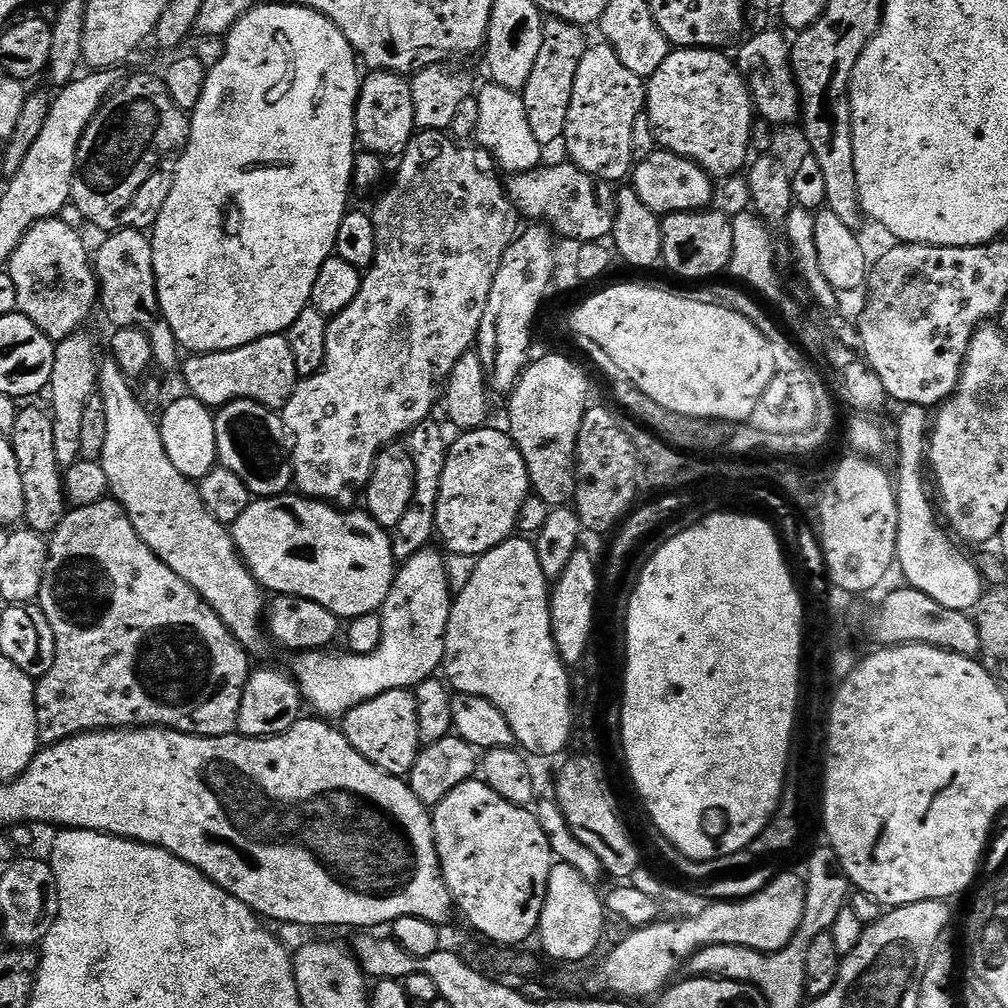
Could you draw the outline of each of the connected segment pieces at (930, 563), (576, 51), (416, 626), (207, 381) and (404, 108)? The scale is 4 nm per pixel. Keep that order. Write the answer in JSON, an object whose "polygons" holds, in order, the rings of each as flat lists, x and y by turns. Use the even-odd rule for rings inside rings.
{"polygons":[[[905,404,899,409,900,417,896,420,896,472,894,468,894,483,896,485,896,501,898,502,898,542,896,543,896,559,898,568,904,571,907,587,922,590,922,594,930,594,934,602,942,602,950,610,971,613,985,594,986,581,981,569,976,568,956,549,957,541,936,521,936,512,932,509,932,500,928,497,928,488,924,485,926,476,926,457,930,439,929,409,917,404]],[[548,18,544,21,542,50,538,50,538,62,522,90,526,118,530,118,530,130,542,146,563,141,566,130,566,114,570,110,570,98,574,90,574,78,578,74,578,62,586,54,590,40,584,37,585,29,565,20]],[[435,547,423,548,418,554,399,565,394,582,390,586,390,594,386,598,382,611,379,613,382,622,382,642,370,654,365,656,334,656,331,651,317,650,301,652,295,657,291,675,297,686,303,703,313,708,320,718,343,718,348,711,378,694,390,690,415,689,417,684,435,677,441,671,444,662,444,647,446,646,446,626,450,622,454,593,448,584,448,575,444,565,445,557,435,552]],[[287,335,267,336,225,352,192,354,183,361,182,373,190,396,212,410,235,400,253,400,273,410,282,410,296,389,298,377,294,354,290,354]],[[369,71,360,81,360,97,356,103,356,138,359,147,375,152,381,158,396,158,404,153,416,131,411,83,398,72]]]}

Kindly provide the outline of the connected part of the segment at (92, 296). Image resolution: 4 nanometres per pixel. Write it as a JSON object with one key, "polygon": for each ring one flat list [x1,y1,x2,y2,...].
{"polygon":[[53,218,38,222,22,238,18,250,14,250,11,260,6,265,10,278,14,278,14,290,18,290,18,310,38,330,42,330,52,339,64,340,70,334,81,331,84,324,98,308,98,285,93,261,90,259,90,248,84,245,81,233,69,226,65,220]]}

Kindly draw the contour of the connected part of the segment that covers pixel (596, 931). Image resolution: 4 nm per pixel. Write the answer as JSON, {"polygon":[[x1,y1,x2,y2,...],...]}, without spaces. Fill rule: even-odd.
{"polygon":[[553,863,552,869,550,870,550,882,548,883,548,889,546,890,546,898,544,899,544,905,542,906,542,918,540,919,540,926,538,929,538,940,544,943,544,948,553,956,556,960,584,960,596,947,600,944,600,939,604,936,604,916,606,917,605,901,602,899,601,893,598,891,597,885,591,884,586,881,582,874,575,869,574,866,566,865,564,863]]}

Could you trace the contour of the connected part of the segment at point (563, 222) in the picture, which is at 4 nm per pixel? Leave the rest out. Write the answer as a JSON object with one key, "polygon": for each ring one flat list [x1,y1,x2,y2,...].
{"polygon":[[571,162,563,163,515,173,506,184,513,206,521,217,528,219,529,216,532,219,529,221,543,222,557,237,565,240,607,241,612,235,616,213,613,185,586,174]]}

